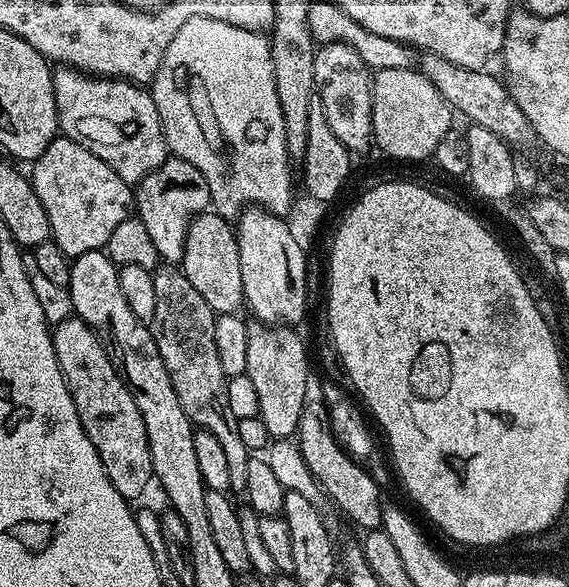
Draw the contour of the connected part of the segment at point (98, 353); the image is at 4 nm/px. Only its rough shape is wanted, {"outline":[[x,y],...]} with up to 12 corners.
{"outline":[[80,318],[54,327],[77,416],[117,492],[152,485],[145,420]]}

